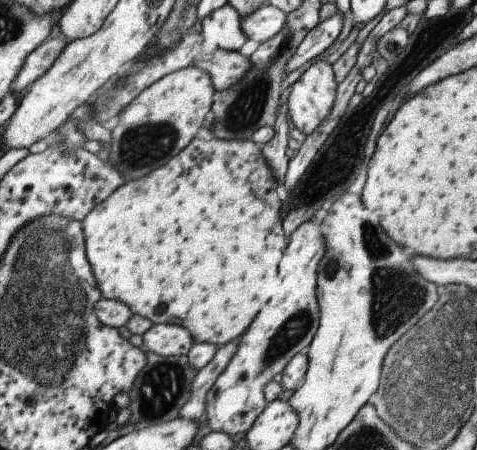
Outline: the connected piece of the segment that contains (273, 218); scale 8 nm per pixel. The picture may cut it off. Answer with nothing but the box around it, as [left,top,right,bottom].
[81,134,287,347]

